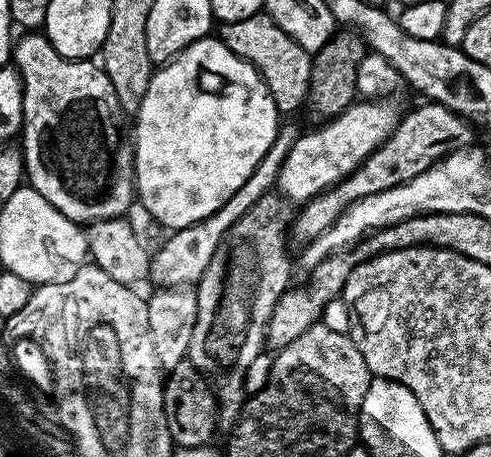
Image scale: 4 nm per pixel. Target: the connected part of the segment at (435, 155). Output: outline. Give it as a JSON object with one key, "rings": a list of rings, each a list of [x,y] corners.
{"rings":[[[421,103],[418,109],[411,110],[406,117],[404,114],[398,120],[392,135],[350,177],[344,177],[337,185],[304,202],[298,208],[301,209],[298,213],[296,210],[291,221],[292,240],[293,237],[301,241],[300,243],[315,240],[335,223],[335,219],[339,219],[339,215],[343,215],[343,211],[351,203],[367,195],[375,195],[379,191],[387,191],[391,187],[407,183],[456,149],[470,148],[474,144],[473,129],[470,122],[447,107]]]}

